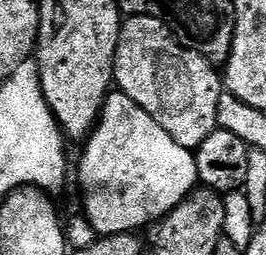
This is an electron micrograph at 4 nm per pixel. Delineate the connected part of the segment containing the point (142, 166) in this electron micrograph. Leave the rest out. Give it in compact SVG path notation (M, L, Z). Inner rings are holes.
M121 92L106 95L98 123L81 150L78 182L86 197L84 215L99 236L138 232L149 222L157 223L176 209L198 182L194 154L176 144L136 100Z

